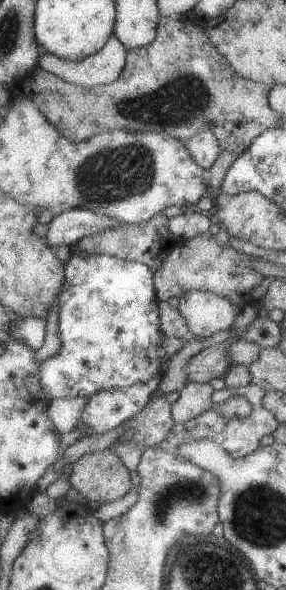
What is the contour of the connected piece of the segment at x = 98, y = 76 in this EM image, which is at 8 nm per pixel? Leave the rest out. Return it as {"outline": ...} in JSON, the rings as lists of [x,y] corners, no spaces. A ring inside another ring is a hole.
{"outline":[[[112,34],[98,53],[82,61],[62,59],[47,52],[40,59],[40,66],[68,83],[76,83],[82,87],[103,86],[114,83],[122,75],[127,64],[127,53],[128,48]]]}

